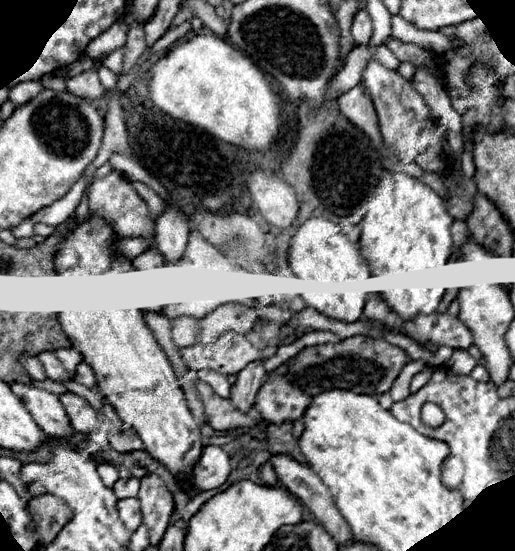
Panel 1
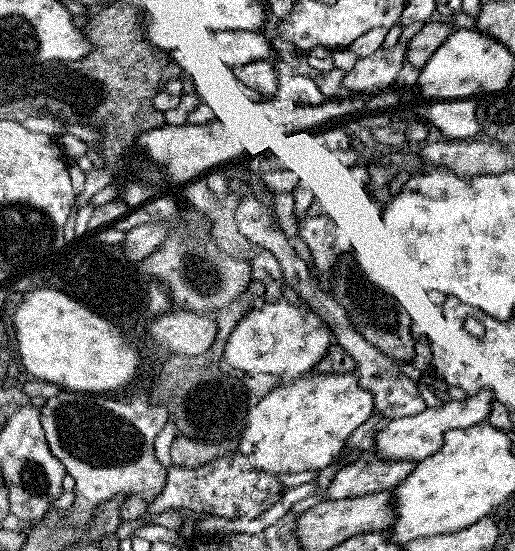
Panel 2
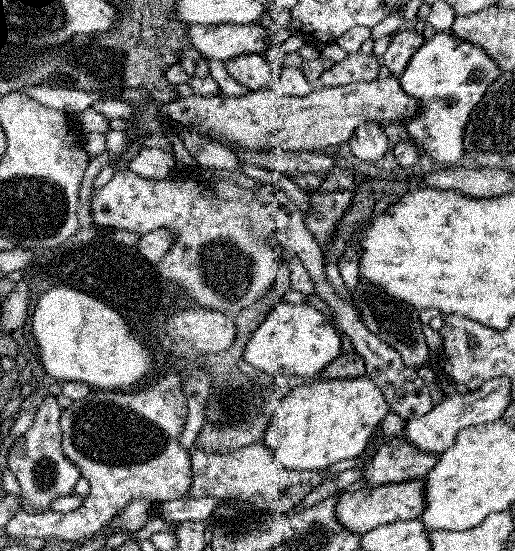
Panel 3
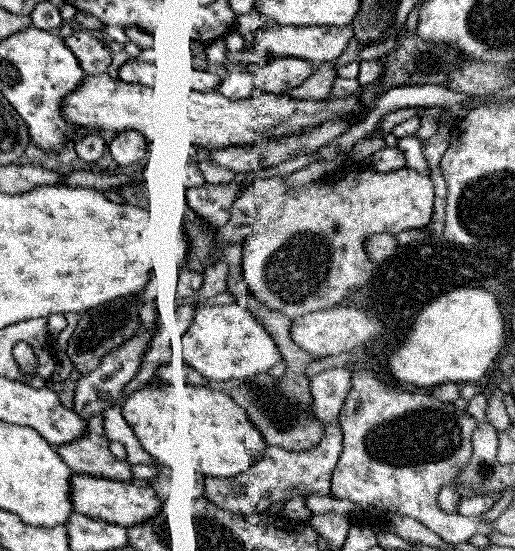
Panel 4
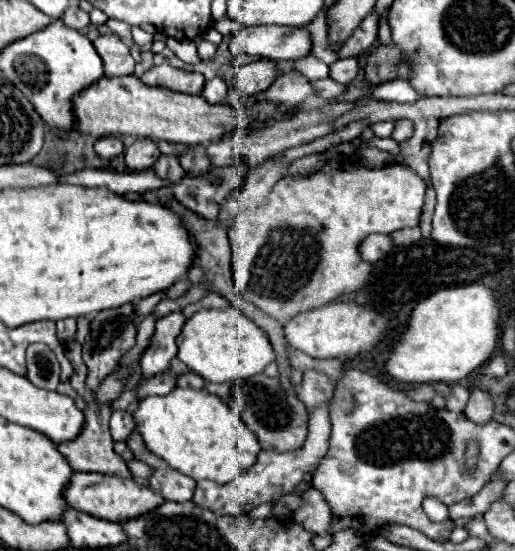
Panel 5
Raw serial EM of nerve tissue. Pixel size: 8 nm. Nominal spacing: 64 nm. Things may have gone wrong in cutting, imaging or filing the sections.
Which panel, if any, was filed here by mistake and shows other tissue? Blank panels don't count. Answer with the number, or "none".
none

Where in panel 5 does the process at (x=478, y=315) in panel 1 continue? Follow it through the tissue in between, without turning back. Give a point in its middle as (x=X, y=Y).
(x=10, y=395)

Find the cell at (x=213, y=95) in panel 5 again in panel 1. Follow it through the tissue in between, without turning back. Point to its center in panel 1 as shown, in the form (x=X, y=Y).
(x=125, y=441)

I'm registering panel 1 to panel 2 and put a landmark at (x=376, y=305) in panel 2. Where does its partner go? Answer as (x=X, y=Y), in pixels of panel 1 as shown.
(x=362, y=368)

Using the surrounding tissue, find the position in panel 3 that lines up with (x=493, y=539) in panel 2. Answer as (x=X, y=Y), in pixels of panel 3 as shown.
(x=499, y=540)

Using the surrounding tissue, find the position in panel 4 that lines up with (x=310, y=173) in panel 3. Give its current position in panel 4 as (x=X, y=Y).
(x=221, y=173)

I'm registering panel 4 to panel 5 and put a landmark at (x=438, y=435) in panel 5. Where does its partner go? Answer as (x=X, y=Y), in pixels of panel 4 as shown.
(x=453, y=435)

